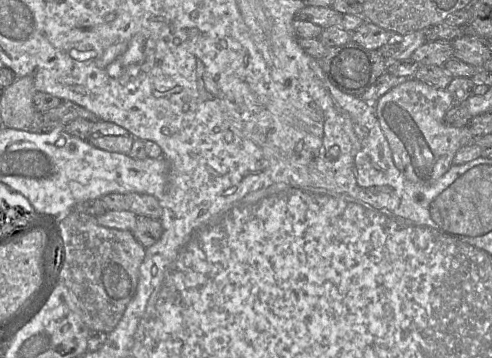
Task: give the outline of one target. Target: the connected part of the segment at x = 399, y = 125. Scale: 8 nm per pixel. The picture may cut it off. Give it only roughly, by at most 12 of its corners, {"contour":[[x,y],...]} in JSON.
{"contour":[[415,78],[375,103],[394,164],[433,184],[474,141],[447,89]]}

